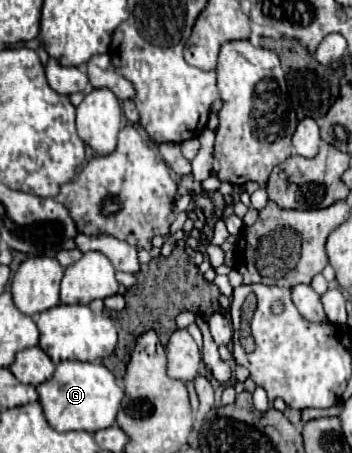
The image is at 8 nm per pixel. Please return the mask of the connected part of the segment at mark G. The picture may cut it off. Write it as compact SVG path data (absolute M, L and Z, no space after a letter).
M76 360L60 362L52 378L36 386L36 390L40 396L44 416L56 432L68 432L68 430L96 432L112 426L116 422L116 412L124 396L122 386L116 384L114 374L106 366L96 362L76 362Z

